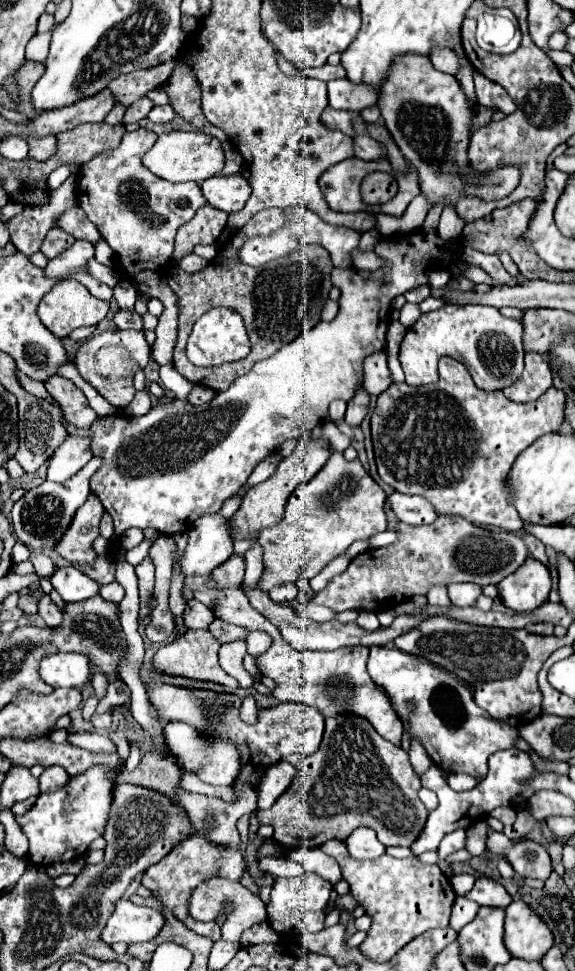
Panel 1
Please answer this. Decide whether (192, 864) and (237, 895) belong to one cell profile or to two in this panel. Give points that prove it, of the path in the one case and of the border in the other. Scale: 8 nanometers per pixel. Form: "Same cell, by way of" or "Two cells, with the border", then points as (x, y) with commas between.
Two cells, with the border (189, 910), (189, 902), (192, 893), (200, 885), (202, 885), (202, 883), (208, 882), (208, 879), (224, 878), (229, 880), (229, 882), (240, 882)

